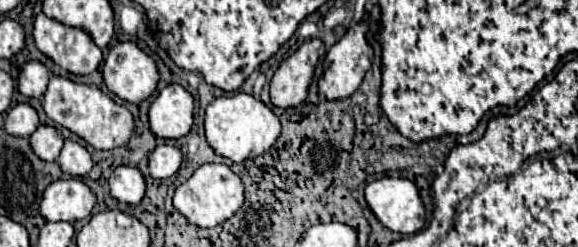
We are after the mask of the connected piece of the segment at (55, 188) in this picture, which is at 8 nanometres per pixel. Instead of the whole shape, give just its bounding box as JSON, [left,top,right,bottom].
[39,178,95,222]

